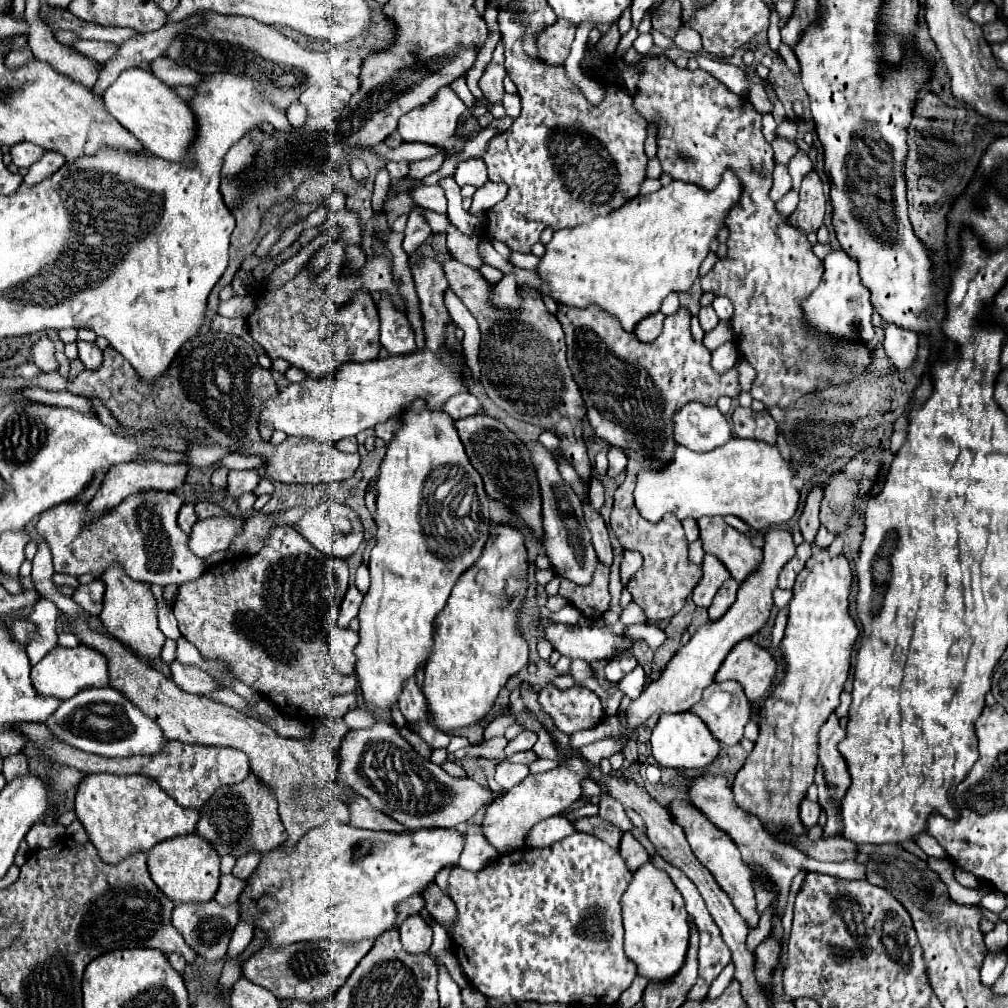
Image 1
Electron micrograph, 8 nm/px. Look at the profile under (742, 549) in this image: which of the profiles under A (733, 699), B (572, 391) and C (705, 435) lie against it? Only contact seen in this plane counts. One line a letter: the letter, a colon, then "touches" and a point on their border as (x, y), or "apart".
A: apart
B: apart
C: apart

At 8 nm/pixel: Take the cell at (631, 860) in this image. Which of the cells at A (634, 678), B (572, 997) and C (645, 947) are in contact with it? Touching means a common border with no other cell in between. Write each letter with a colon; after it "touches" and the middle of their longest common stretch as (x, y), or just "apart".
A: apart
B: touches (624, 861)
C: touches (641, 865)

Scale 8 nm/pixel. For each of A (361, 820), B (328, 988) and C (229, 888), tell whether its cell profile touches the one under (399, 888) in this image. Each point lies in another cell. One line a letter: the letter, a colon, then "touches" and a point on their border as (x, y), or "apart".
A: touches (375, 830)
B: touches (318, 940)
C: touches (243, 889)

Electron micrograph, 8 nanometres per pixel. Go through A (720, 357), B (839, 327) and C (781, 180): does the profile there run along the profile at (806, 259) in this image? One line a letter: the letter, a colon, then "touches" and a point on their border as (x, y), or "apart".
A: touches (736, 347)
B: touches (814, 329)
C: touches (772, 184)

